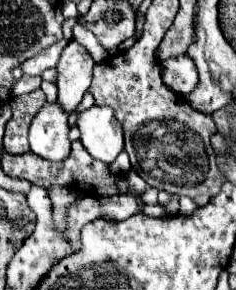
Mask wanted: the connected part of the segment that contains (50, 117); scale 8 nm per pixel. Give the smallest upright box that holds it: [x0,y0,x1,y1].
[29,103,71,161]

